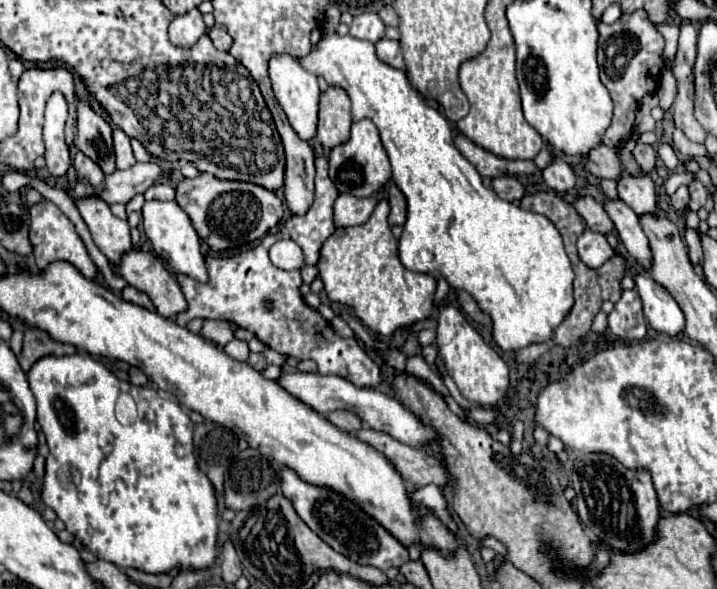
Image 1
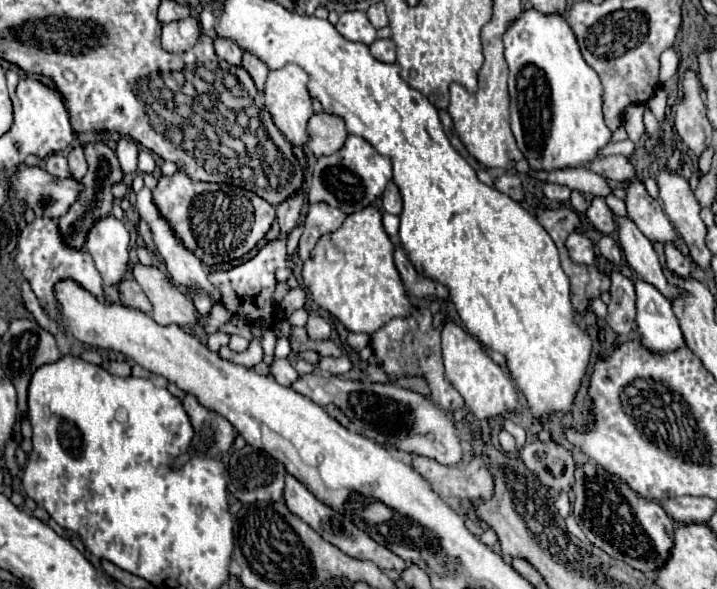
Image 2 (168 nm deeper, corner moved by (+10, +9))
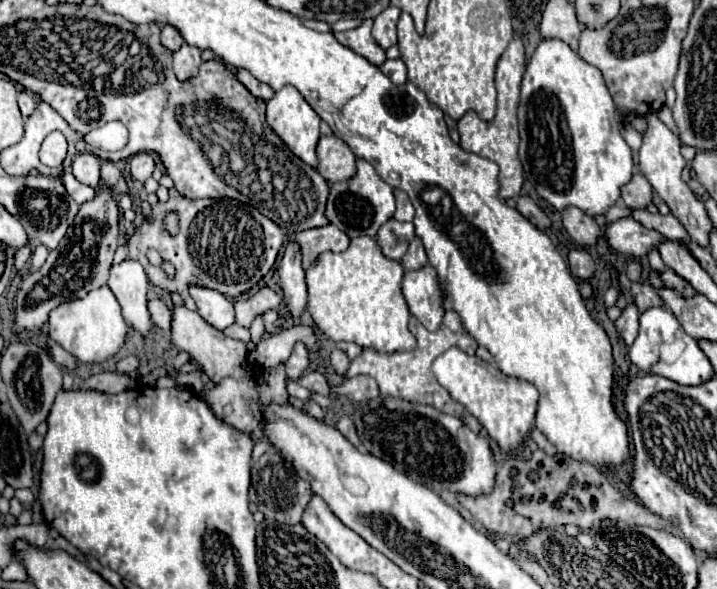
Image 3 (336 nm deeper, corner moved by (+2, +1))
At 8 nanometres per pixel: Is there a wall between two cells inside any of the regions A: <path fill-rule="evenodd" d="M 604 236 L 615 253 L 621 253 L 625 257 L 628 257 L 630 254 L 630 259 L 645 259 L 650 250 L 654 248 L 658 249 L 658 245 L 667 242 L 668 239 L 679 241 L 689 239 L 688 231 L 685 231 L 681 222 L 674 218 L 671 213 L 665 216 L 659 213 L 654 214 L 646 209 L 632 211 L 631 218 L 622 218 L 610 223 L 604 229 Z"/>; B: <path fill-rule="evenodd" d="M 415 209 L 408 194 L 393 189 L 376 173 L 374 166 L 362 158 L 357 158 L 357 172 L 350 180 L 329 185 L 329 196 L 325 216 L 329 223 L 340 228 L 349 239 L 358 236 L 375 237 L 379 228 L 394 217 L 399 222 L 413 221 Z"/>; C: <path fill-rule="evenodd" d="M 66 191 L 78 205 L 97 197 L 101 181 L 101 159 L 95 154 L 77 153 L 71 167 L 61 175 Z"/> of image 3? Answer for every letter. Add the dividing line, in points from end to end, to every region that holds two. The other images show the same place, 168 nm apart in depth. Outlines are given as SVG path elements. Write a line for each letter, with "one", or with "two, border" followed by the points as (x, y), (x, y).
A: two, border (632, 217), (644, 226), (656, 229), (668, 238)
B: two, border (393, 189), (394, 203), (393, 216)
C: two, border (69, 169), (82, 183), (97, 187)

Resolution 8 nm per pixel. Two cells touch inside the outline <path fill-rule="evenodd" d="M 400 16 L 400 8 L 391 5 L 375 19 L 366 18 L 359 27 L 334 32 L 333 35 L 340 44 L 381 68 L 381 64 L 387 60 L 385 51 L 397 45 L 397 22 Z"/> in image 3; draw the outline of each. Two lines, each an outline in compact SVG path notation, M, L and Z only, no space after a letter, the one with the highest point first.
M391 5L383 10L381 14L378 14L373 21L372 38L385 51L397 45L397 22L399 22L400 16L400 8Z
M366 18L359 27L344 32L334 32L333 35L340 44L366 58L370 64L381 68L381 64L384 64L387 57L385 50L380 48L379 44L376 44L376 41L372 38L373 21L373 18Z

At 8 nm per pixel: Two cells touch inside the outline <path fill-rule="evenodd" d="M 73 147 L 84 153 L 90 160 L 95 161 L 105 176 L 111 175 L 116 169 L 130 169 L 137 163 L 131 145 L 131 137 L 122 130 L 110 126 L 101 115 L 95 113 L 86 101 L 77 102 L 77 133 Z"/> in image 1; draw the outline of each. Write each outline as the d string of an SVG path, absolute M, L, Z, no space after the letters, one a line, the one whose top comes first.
M77 102L77 133L73 147L95 161L105 176L111 175L117 169L113 128L91 109L88 102Z
M115 127L113 128L113 144L118 169L130 169L137 163L137 159L134 158L131 137Z

